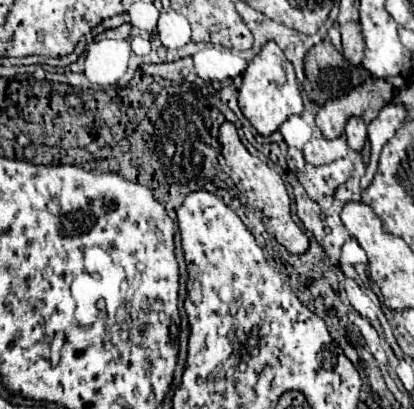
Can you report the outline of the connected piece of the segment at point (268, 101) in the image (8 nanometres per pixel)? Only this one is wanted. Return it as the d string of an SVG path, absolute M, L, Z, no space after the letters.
M269 41L261 49L261 53L247 65L243 73L243 83L239 87L239 107L263 137L275 133L279 125L287 121L291 115L303 113L303 99L293 65L287 61L279 45L275 45L273 41Z

